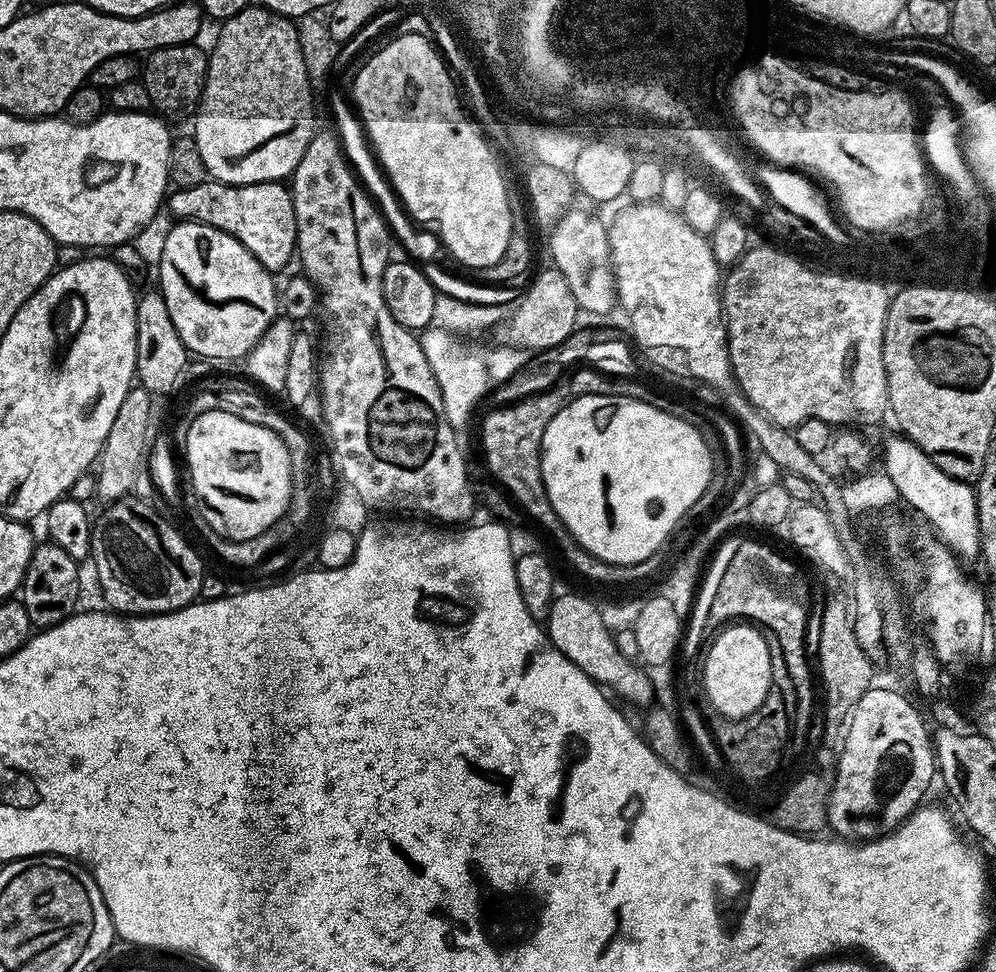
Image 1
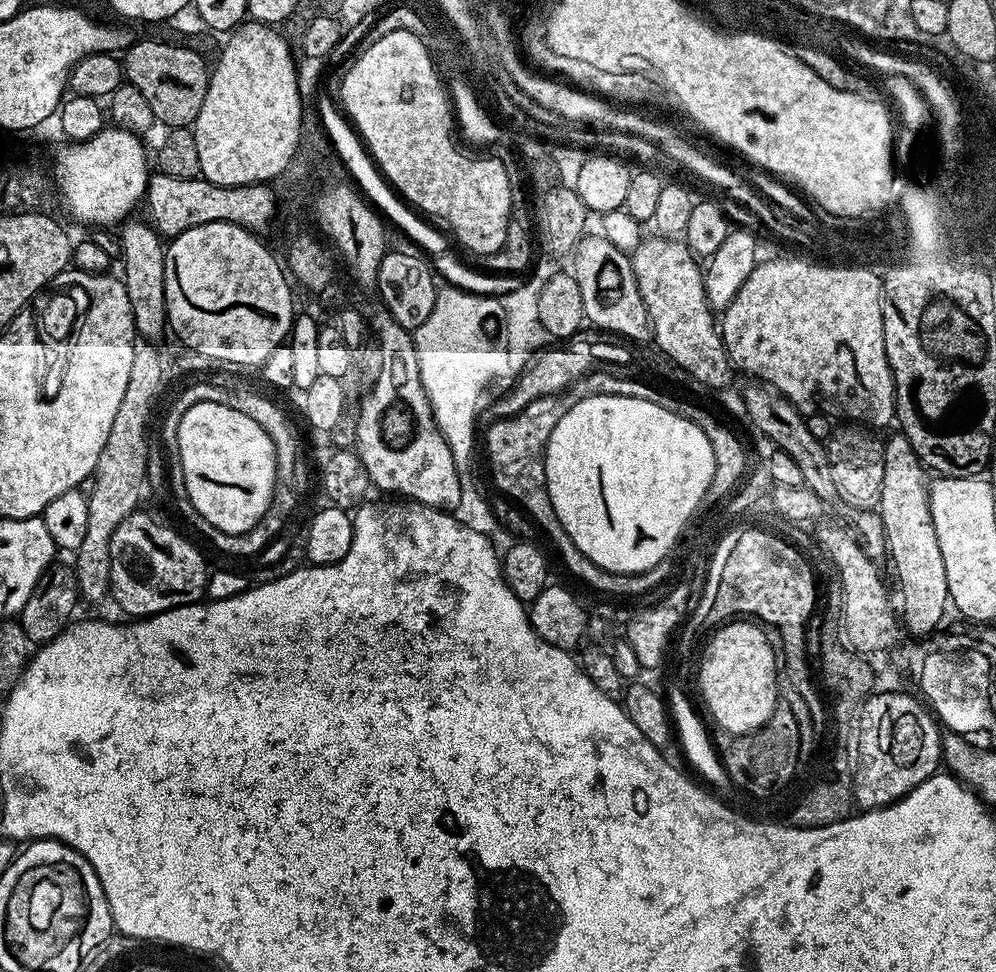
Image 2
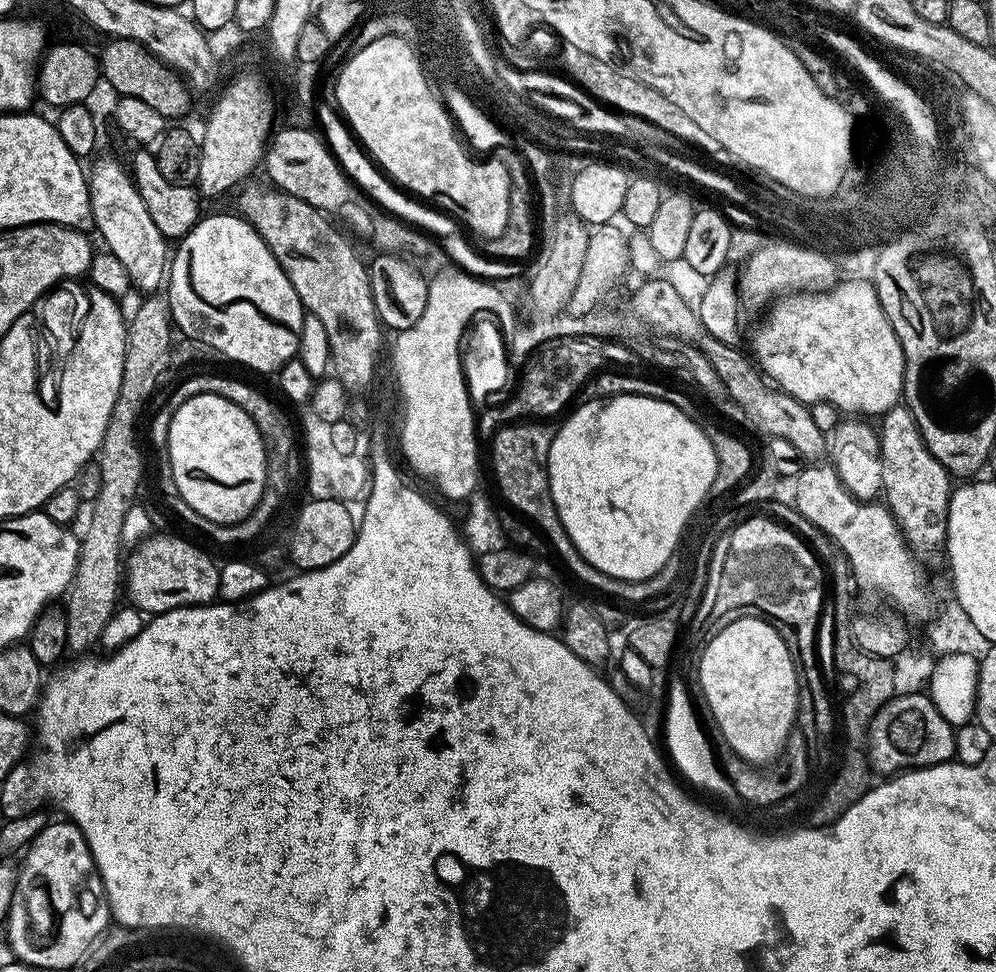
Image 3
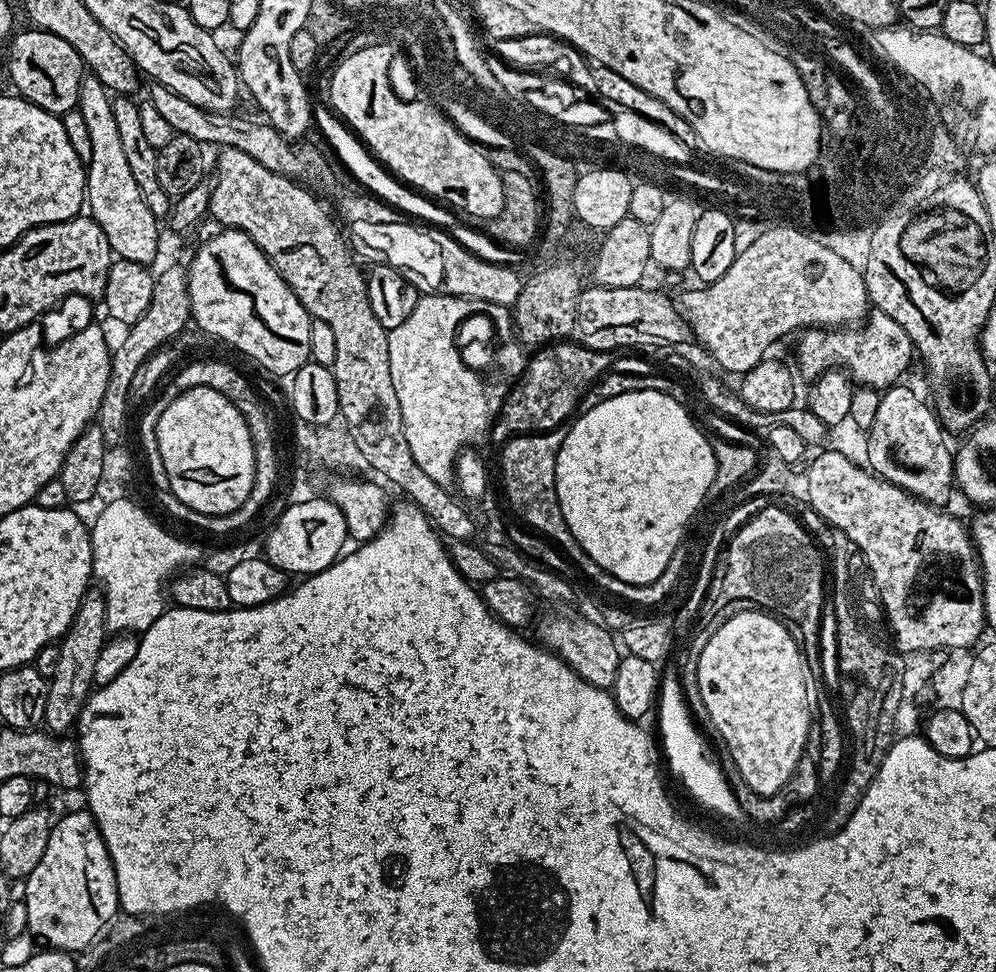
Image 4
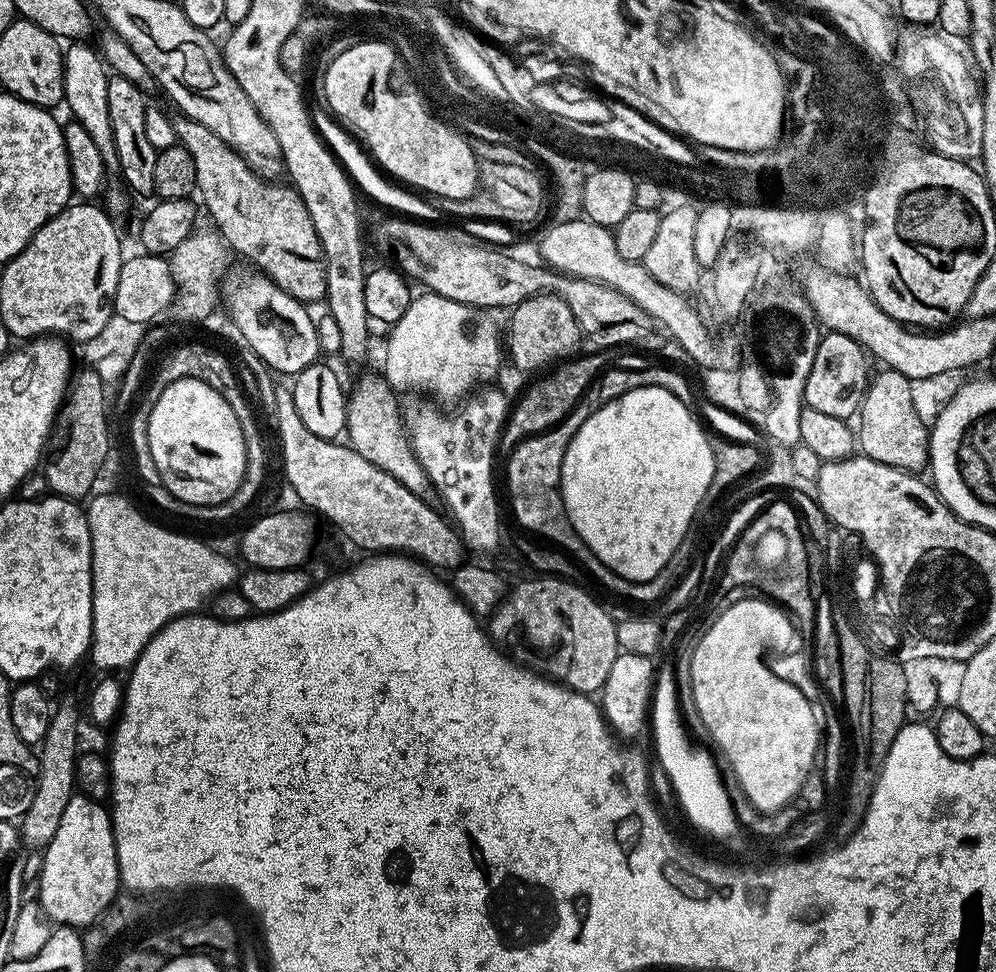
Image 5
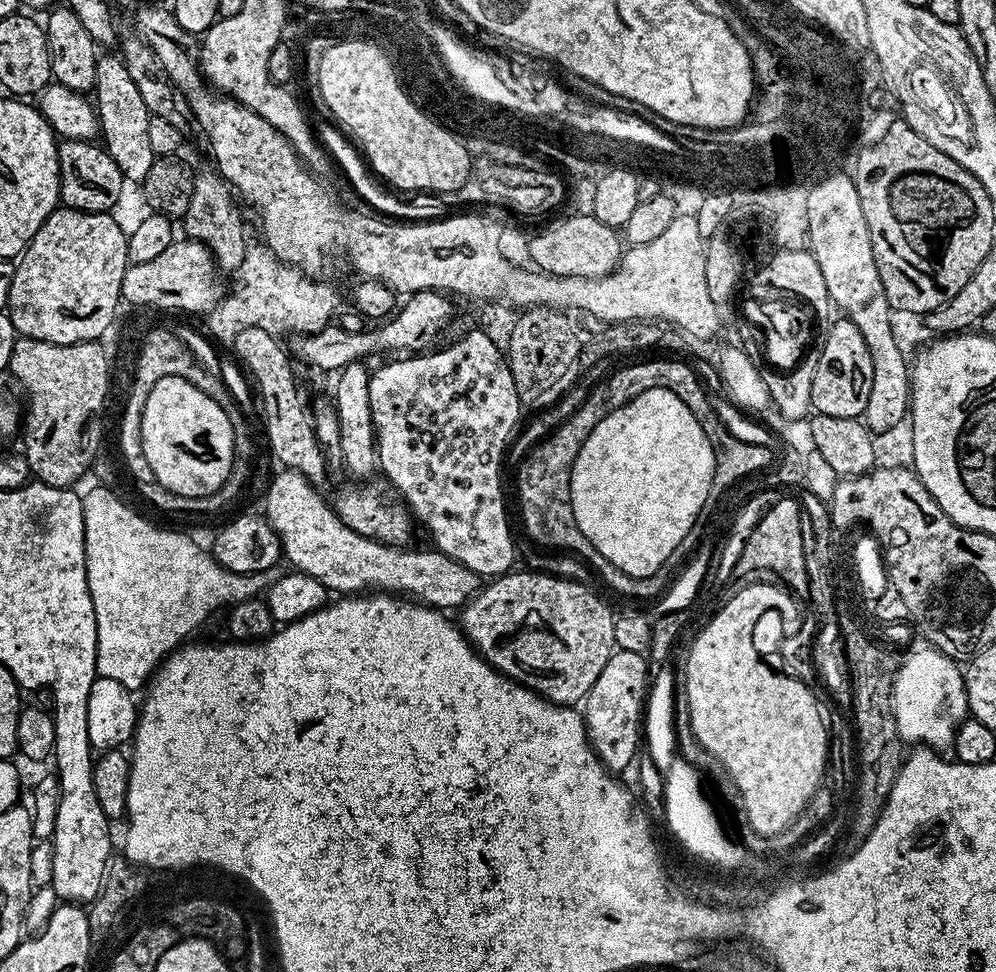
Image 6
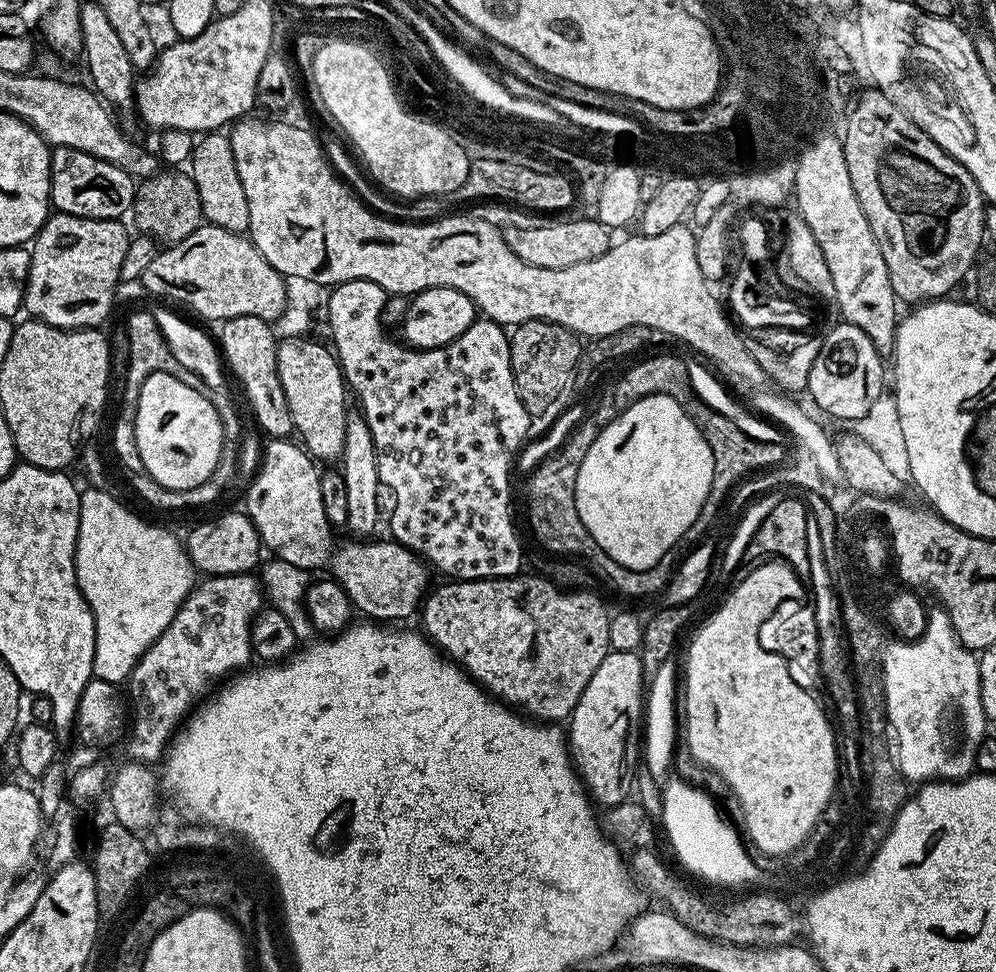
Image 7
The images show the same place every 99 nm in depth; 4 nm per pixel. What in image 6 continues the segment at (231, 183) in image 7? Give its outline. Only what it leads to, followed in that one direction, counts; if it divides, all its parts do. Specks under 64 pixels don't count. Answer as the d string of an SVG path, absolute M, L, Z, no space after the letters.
M197 171L194 175L194 194L190 194L190 206L182 217L182 224L188 231L185 232L187 239L207 245L215 260L215 267L221 273L235 274L239 270L246 247L244 220L240 217L241 205L238 200L236 205L235 199L237 200L237 197L232 185L219 172Z

